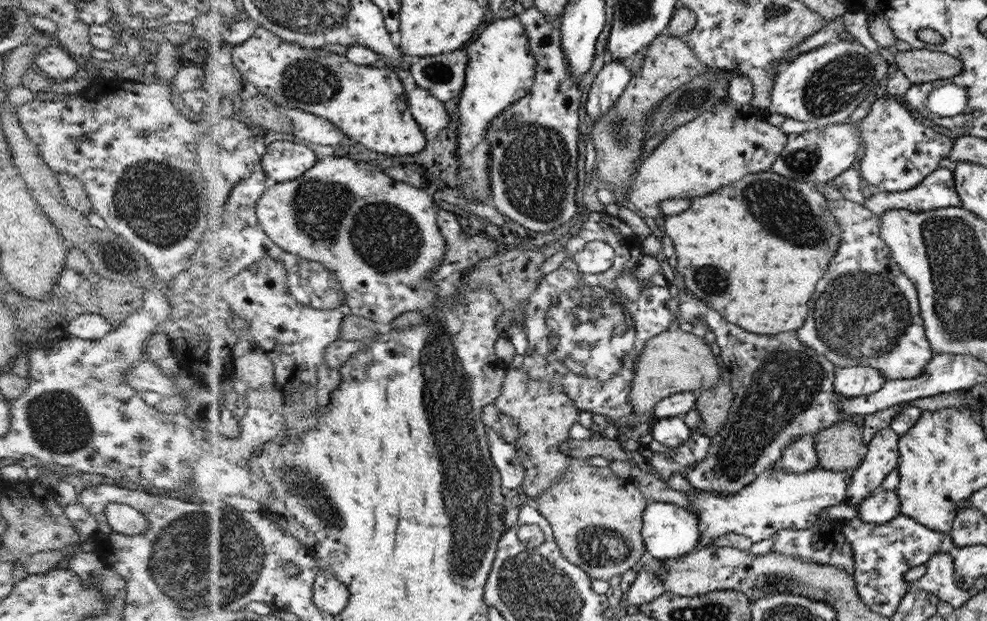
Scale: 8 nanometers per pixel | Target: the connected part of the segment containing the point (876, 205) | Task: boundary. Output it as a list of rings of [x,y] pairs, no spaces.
[[[938,167],[920,185],[910,190],[888,192],[879,190],[865,198],[865,207],[879,217],[887,210],[912,210],[928,212],[960,206],[961,200],[955,189],[953,170]]]

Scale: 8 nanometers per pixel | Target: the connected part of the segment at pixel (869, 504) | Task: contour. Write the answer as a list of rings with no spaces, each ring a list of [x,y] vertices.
[[[882,490],[865,498],[857,506],[857,511],[864,522],[884,524],[901,514],[900,507],[895,490]]]

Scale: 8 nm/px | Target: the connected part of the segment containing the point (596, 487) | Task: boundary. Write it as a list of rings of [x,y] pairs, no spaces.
[[[584,458],[578,464],[573,464],[573,469],[574,472],[569,472],[568,476],[556,481],[540,497],[536,497],[533,503],[548,519],[553,529],[553,537],[565,557],[582,570],[588,571],[591,578],[609,581],[612,576],[622,575],[626,570],[630,570],[644,554],[643,516],[650,501],[644,497],[634,482],[630,479],[622,479],[614,474],[610,467],[596,467]]]

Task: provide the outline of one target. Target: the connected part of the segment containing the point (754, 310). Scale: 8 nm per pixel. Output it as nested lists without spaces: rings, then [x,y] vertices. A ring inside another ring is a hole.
[[[773,170],[749,174],[742,177],[740,181],[733,182],[732,185],[724,186],[706,196],[692,197],[690,206],[686,210],[674,216],[665,215],[664,219],[666,239],[670,239],[675,248],[676,267],[685,287],[700,300],[704,300],[710,308],[718,310],[718,314],[722,314],[726,318],[726,322],[734,322],[736,326],[742,326],[742,330],[754,330],[754,334],[788,332],[788,330],[798,330],[804,324],[804,320],[808,316],[808,302],[810,302],[810,296],[814,294],[816,282],[824,276],[826,268],[837,253],[842,238],[841,226],[839,226],[838,219],[835,219],[831,213],[829,200],[827,201],[824,197],[820,185],[786,178],[781,174],[776,174]]]

